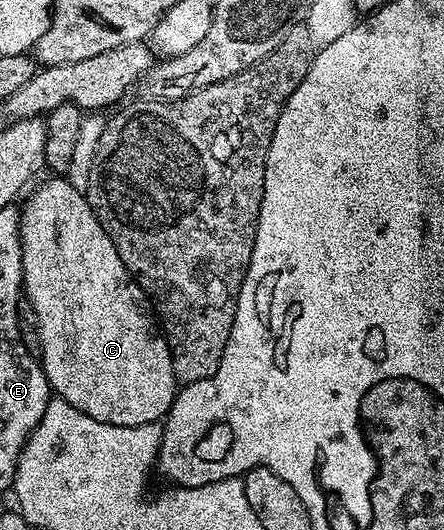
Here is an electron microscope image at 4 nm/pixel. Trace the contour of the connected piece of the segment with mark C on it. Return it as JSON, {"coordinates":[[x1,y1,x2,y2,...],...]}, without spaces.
{"coordinates":[[50,177,47,183,42,183,30,196,25,196,26,204,21,204,22,220,20,221,20,241,22,242,22,290,25,302,32,305,36,313,38,322,38,342,40,344,40,362,42,372,46,374,47,381,50,382,51,392,57,398,68,401,80,413,88,413,101,423,108,425,120,425,121,427,135,427,136,425,148,425,165,420,166,414,170,411,170,406,174,396,180,386,174,378,174,366,170,356,170,346,166,344,166,337,162,334,156,316,151,308,150,300,142,292,142,287,128,273,124,261,116,253,116,245,112,245,112,237,104,233,104,225,96,217,96,213,91,209,90,203,86,200,85,194,78,191,66,180,66,177]]}

